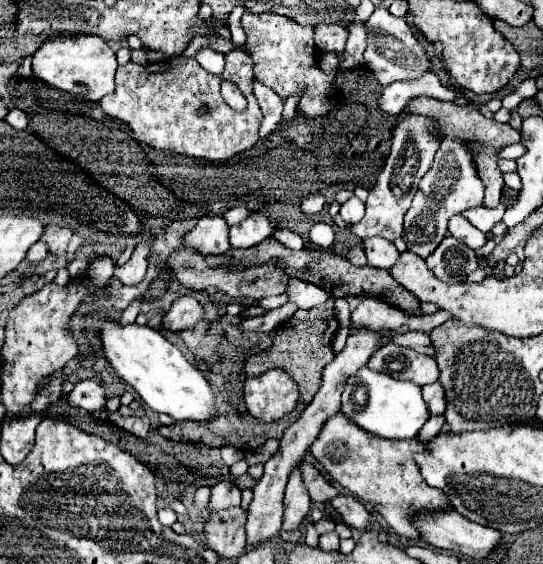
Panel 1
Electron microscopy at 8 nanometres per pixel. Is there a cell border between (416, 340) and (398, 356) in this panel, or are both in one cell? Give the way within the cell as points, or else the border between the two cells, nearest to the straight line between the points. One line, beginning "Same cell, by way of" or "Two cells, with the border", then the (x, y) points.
Two cells, with the border (386, 341), (413, 349), (417, 353), (434, 357)

